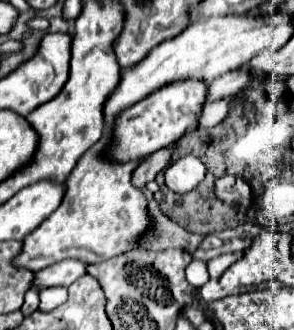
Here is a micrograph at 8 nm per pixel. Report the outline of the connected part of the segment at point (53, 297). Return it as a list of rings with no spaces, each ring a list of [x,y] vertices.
[[[47,287],[41,291],[41,311],[51,311],[55,309],[59,303],[67,301],[67,287]]]

